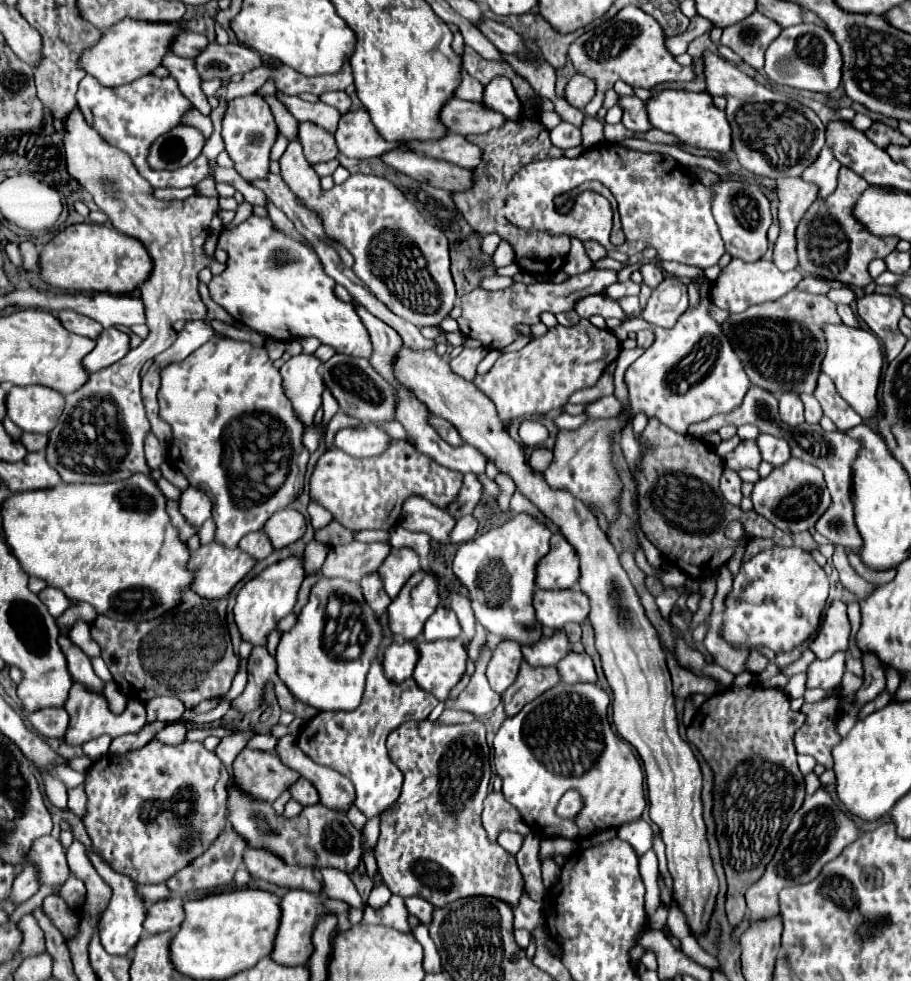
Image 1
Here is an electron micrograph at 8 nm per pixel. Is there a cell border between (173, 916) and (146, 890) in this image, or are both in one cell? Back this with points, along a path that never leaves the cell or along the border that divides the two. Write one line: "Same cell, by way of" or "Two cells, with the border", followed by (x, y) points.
Two cells, with the border (147, 906), (157, 903), (158, 901), (168, 898), (172, 895)

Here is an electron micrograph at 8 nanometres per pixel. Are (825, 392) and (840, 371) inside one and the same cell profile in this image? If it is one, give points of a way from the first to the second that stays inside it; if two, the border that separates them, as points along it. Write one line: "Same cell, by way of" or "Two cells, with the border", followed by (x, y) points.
Two cells, with the border (823, 372), (832, 379), (842, 399), (863, 420)

